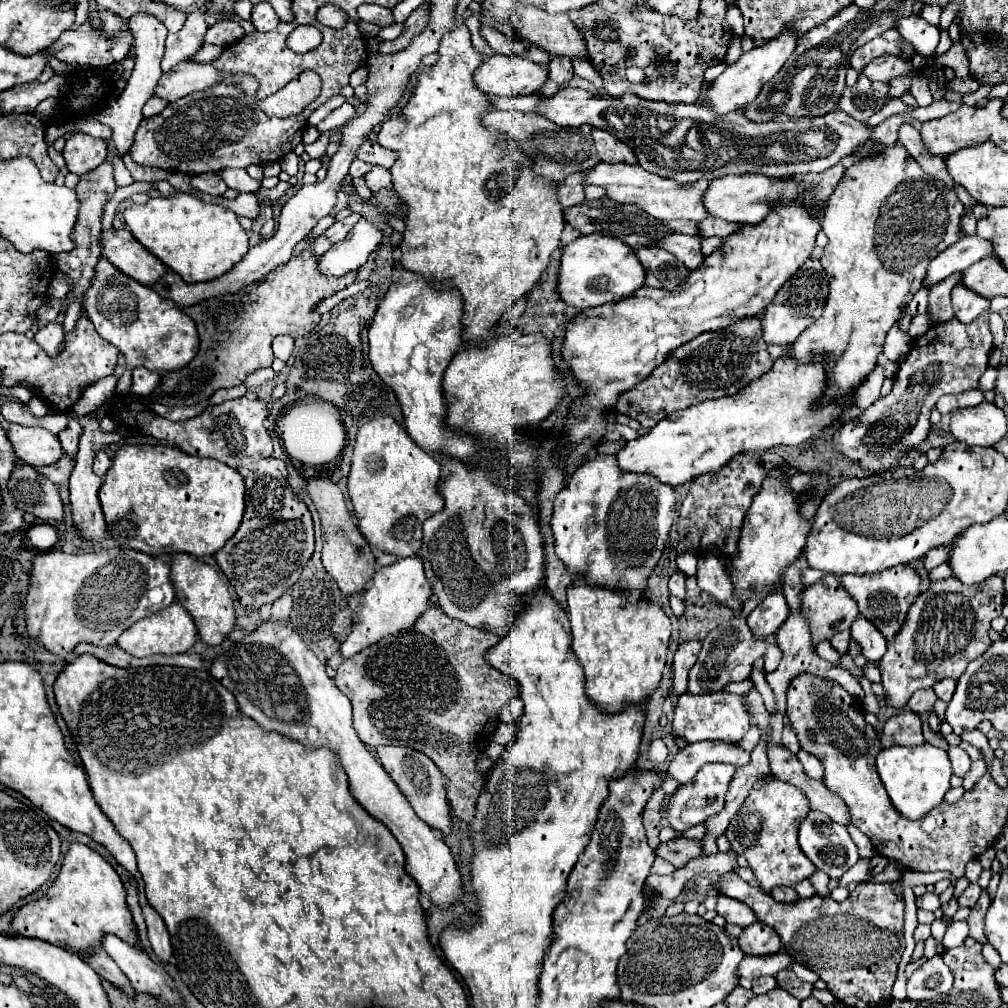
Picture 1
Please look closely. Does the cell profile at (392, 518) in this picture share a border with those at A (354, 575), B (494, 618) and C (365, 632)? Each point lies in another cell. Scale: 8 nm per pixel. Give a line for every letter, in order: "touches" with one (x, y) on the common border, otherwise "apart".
A: touches (361, 533)
B: touches (436, 511)
C: touches (408, 557)

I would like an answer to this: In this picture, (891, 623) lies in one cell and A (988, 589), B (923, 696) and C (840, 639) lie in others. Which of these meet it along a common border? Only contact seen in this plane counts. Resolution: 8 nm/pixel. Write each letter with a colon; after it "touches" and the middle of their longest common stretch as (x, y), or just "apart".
A: touches (905, 618)
B: apart
C: apart

